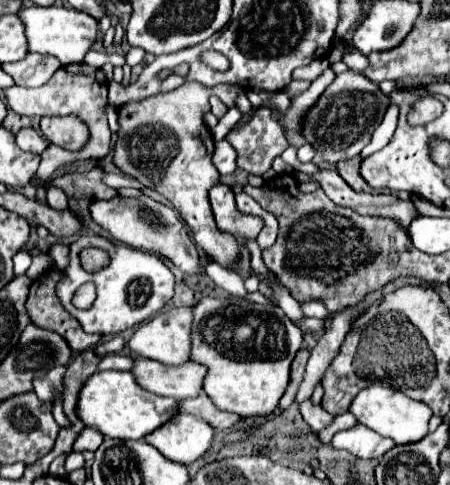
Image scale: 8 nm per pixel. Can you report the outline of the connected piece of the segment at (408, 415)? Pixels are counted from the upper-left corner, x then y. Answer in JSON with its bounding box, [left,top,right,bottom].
[350,384,432,444]

